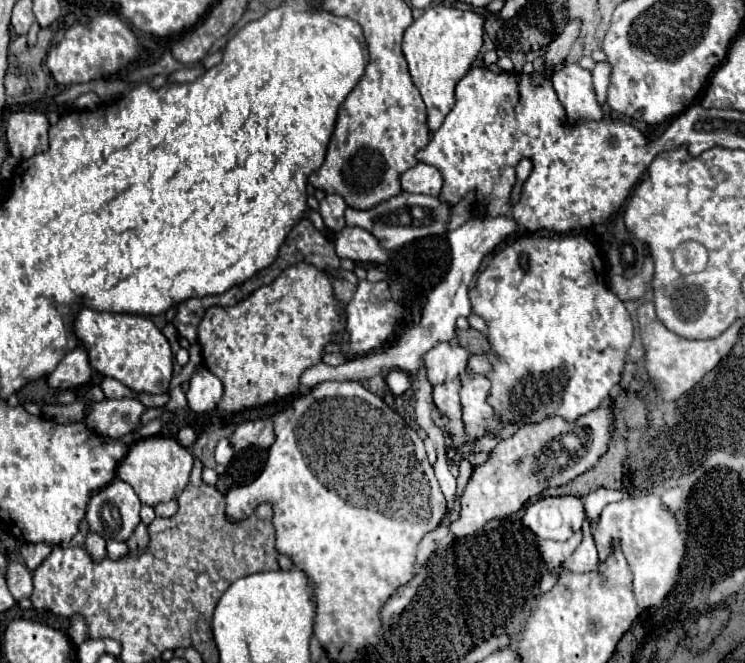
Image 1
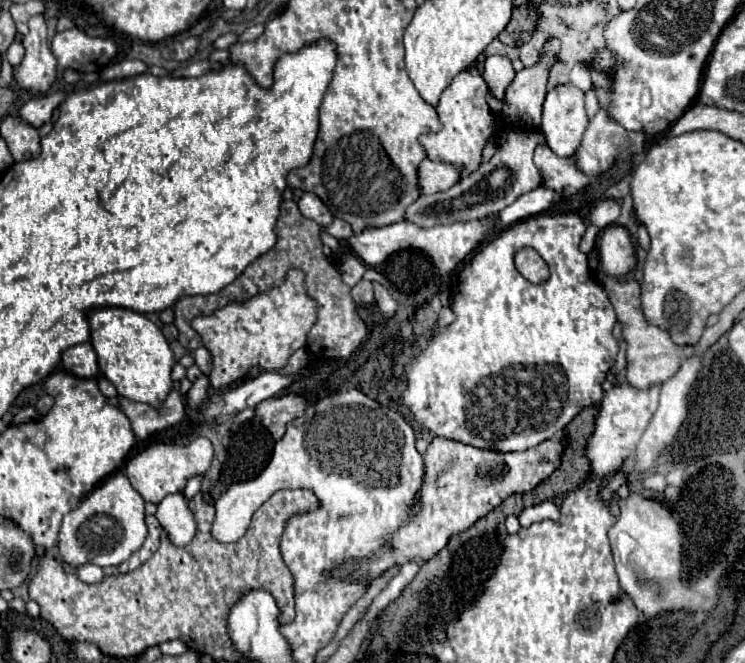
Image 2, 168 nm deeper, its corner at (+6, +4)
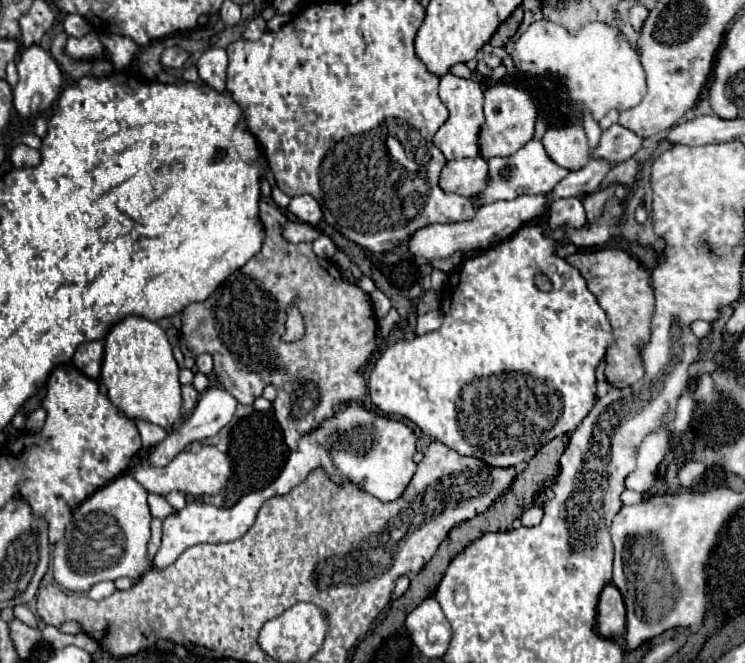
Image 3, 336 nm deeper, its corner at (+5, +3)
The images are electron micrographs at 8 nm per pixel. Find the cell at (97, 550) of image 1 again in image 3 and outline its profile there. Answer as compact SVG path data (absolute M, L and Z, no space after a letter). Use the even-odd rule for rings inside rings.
M98 583L88 591L88 597L94 601L102 601L114 593L114 583Z

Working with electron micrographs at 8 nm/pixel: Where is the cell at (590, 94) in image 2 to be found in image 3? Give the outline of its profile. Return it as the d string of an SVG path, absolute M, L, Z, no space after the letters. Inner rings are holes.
M584 115L582 127L584 127L584 131L586 131L588 145L590 145L592 149L596 149L596 147L598 147L598 141L600 141L600 133L602 133L602 131L600 131L600 127L598 127L598 123L594 123L592 115Z

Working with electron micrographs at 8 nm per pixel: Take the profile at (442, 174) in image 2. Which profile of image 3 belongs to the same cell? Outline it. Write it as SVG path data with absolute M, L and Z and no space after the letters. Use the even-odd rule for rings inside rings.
M482 157L448 161L442 169L442 189L458 191L460 195L472 197L488 185L488 163Z

